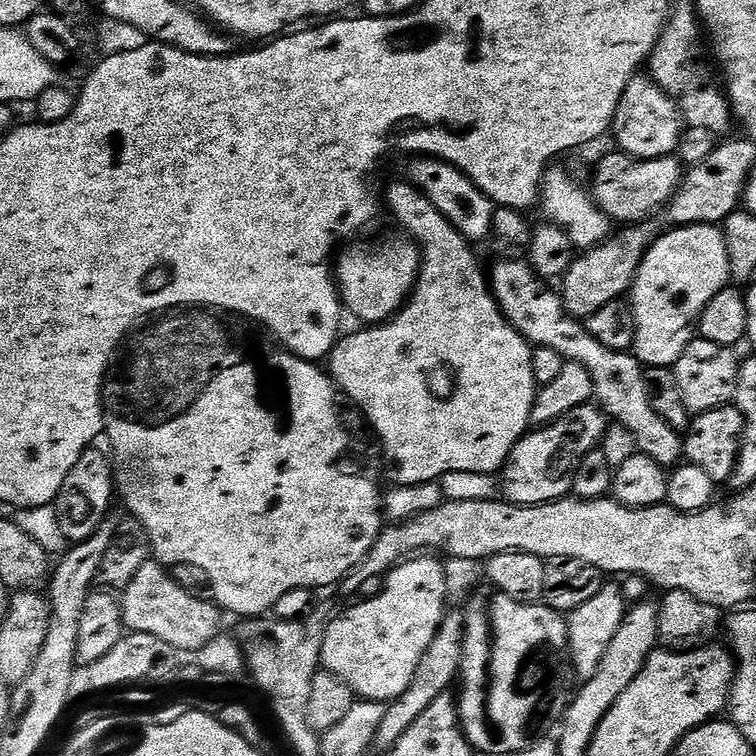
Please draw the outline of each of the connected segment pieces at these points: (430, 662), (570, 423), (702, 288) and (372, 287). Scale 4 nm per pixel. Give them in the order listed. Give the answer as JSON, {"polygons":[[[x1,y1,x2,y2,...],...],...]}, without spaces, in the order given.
{"polygons":[[[449,611,445,615,444,621,438,626,430,646,426,646,426,650,418,662,418,670,414,670,414,678,410,682,410,686,399,698,388,704,386,718,382,718,382,726,378,726,377,745,396,744,398,738,402,738,402,734,406,734,406,730,410,730,410,726,414,726,414,718,418,718,422,714,422,710,426,710,426,706,430,706,430,702,434,702,434,698,449,691,457,683,463,657,464,612]],[[584,404,581,408,575,408,572,412,564,415,563,420,556,420,552,424,546,424,529,431,514,446,514,450,508,456,508,463,502,469,502,477,504,476,503,499,510,504,525,506,550,504,554,500,565,499,572,492,574,474,578,470,578,466,582,466,582,458,586,458,586,454,597,451,598,445,604,439,605,427,605,413,592,404]],[[691,224,685,228,673,228,658,237,644,253,644,260,636,271,636,281,630,289,630,303,636,316,636,359,649,368,672,368,676,365,688,343,697,335,702,310,706,310,714,294,729,287,731,274,724,234,719,227,711,224]],[[411,239,384,240,377,248,367,248,364,244,356,244,348,248,340,256,340,261,335,261,334,276,338,281,338,291,342,297,342,304,361,320,361,325,375,326,383,324,389,318,396,315,412,295,412,289,416,287,420,279,420,265,422,252]]]}

